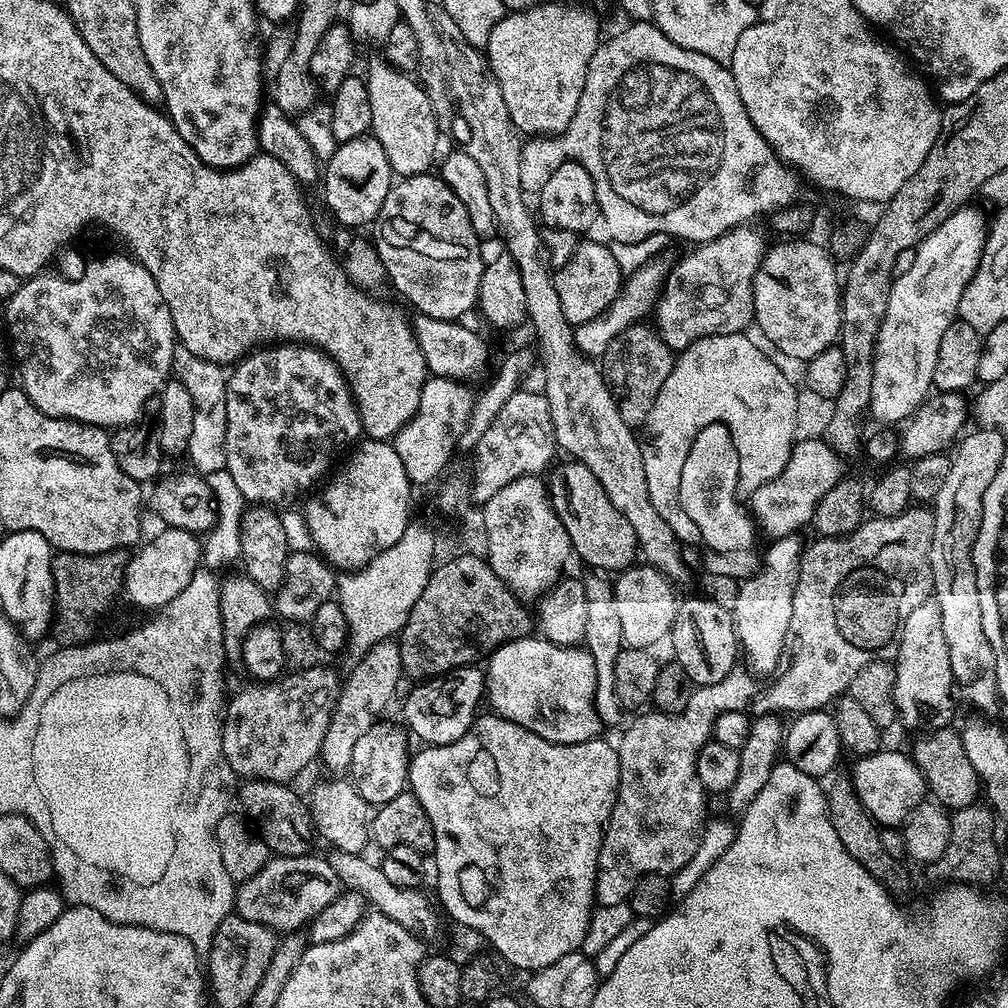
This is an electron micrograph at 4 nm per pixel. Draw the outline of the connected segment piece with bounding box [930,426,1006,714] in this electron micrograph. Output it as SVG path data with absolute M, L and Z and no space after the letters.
M980 426L977 429L977 432L969 431L955 445L951 453L950 474L930 508L934 518L930 570L932 596L938 602L938 610L942 610L942 635L950 650L953 685L959 695L961 692L974 707L984 711L981 713L992 714L998 707L998 670L990 638L986 638L986 630L982 630L982 606L978 602L978 582L972 551L982 526L986 490L990 490L990 482L994 482L994 474L998 474L1002 458L1006 455L1006 437L995 428Z

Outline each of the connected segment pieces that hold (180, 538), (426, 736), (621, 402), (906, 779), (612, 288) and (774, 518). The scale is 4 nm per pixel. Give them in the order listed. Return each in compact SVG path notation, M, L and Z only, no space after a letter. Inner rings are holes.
M169 527L160 531L164 532L158 533L148 545L145 543L139 549L141 552L129 559L128 569L124 572L123 591L126 596L128 592L129 598L140 608L165 608L182 594L182 590L186 590L186 582L190 582L202 564L202 544L197 533Z
M476 666L456 668L444 676L433 676L412 686L404 700L403 723L407 731L428 746L458 742L477 715L480 700L482 704L486 696L486 676L478 669Z
M641 322L631 324L610 346L602 357L604 379L616 399L618 414L622 414L622 422L633 426L643 425L650 414L650 406L654 406L654 398L658 398L658 390L662 390L662 382L666 382L666 374L670 374L674 363L674 350L662 342L659 331L655 327Z
M871 752L855 761L854 783L856 793L866 810L880 826L900 826L919 804L925 803L926 785L920 767L911 755L900 752Z
M596 240L577 243L574 254L561 268L555 269L552 281L554 290L558 290L558 302L562 305L562 314L566 314L566 322L573 326L582 322L590 322L590 318L598 318L618 298L622 275L618 263L607 243L599 244Z
M797 439L792 446L792 453L782 470L774 478L756 484L756 492L750 499L750 513L755 527L765 532L772 540L781 540L784 536L795 536L812 523L818 502L829 490L834 490L840 480L845 479L845 457L839 456L828 441Z

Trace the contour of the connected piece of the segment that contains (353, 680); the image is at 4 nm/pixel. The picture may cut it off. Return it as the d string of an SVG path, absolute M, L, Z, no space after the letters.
M392 638L376 643L355 664L341 683L339 698L336 699L334 714L331 715L321 748L321 762L328 769L336 771L333 772L336 774L351 767L355 743L366 734L370 726L377 723L378 714L389 704L403 677L398 642Z

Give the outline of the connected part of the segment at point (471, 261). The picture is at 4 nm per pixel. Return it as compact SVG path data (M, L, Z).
M425 174L423 176L406 176L397 179L393 183L392 189L386 194L386 202L382 202L382 210L376 216L374 221L374 229L376 228L376 236L374 235L374 243L376 252L382 258L384 263L384 271L387 279L392 279L392 284L413 304L415 310L421 316L429 316L430 318L446 321L459 321L462 316L468 311L477 307L480 298L480 283L482 282L482 274L484 273L485 257L480 257L481 237L476 235L474 227L470 224L470 216L467 213L466 207L462 204L454 190L441 179L439 175Z

